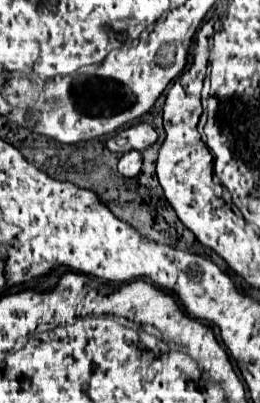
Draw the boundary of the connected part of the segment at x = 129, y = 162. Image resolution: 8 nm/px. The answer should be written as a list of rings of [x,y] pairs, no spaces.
[[[137,151],[125,153],[119,161],[119,173],[127,179],[133,179],[139,175],[139,171],[141,171],[141,153],[137,153]]]

